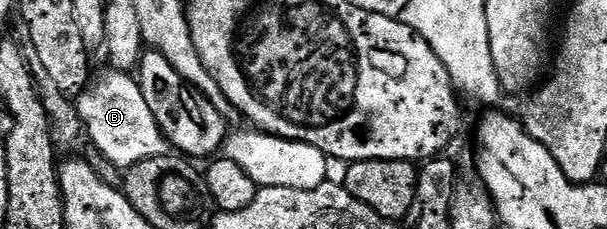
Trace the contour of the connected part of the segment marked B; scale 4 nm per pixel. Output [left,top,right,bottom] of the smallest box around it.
[75,69,171,169]

